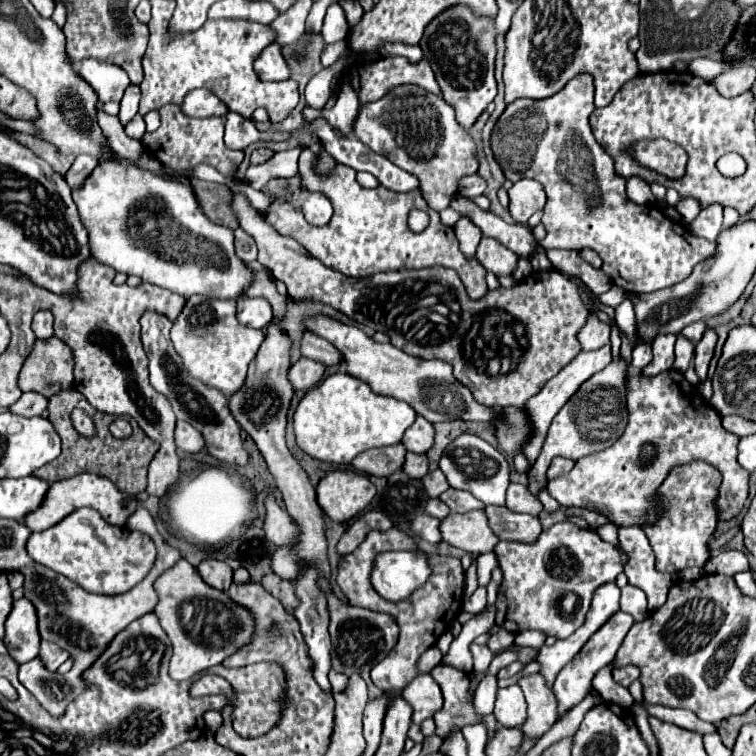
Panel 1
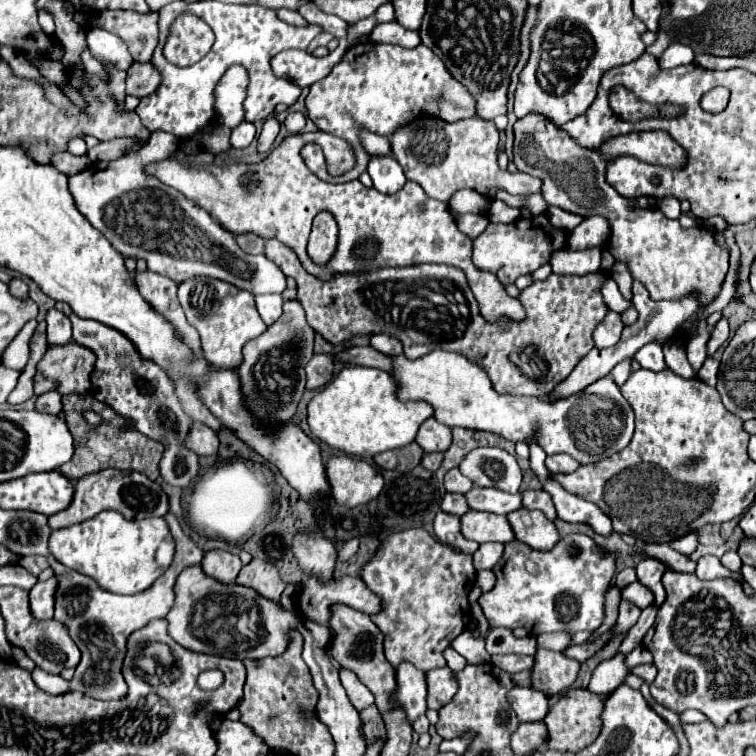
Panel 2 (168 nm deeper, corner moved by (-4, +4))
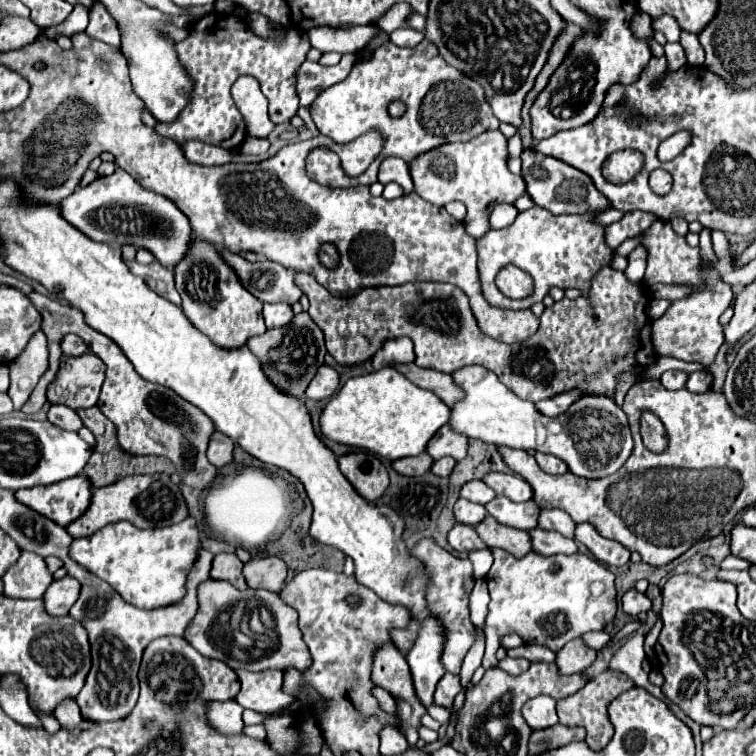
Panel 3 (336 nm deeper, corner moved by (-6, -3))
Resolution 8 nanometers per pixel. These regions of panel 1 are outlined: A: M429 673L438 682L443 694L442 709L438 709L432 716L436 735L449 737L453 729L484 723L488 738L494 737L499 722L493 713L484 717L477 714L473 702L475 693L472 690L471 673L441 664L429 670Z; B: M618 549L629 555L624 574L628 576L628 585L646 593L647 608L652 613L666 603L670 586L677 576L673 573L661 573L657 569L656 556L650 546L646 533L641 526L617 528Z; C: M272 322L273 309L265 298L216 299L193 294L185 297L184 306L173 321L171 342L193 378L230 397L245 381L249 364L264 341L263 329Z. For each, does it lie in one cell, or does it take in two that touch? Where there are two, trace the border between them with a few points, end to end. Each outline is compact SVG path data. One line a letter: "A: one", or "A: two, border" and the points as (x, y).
A: one
B: one
C: two, border (237, 299), (235, 312), (237, 319), (243, 325), (262, 329)

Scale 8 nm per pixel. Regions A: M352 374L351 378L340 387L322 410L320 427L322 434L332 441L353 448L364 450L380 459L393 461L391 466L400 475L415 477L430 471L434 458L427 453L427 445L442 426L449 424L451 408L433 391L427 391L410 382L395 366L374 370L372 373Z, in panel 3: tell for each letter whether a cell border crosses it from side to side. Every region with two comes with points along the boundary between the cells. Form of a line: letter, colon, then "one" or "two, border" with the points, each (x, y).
A: two, border (426, 452), (413, 456), (404, 456), (393, 461)

